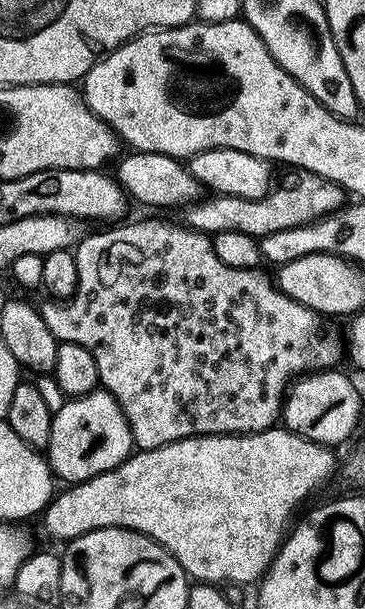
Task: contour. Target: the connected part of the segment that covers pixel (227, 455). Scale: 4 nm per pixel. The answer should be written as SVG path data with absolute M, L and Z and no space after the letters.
M284 426L266 428L262 432L244 432L233 436L189 436L183 440L177 440L171 444L165 444L159 448L147 448L135 451L120 466L116 466L111 472L96 474L92 478L83 480L80 484L72 484L62 489L55 495L54 499L46 505L41 513L42 528L54 540L69 542L81 535L88 534L97 528L120 527L130 528L132 531L142 532L145 536L150 536L162 548L166 548L175 556L177 562L186 571L191 581L204 584L225 586L224 584L250 584L261 581L262 577L270 568L275 556L278 555L279 548L282 547L295 519L294 511L313 494L317 488L322 488L330 480L330 475L335 475L336 460L329 447L325 444L317 444L308 438L304 438L295 432L289 432Z

